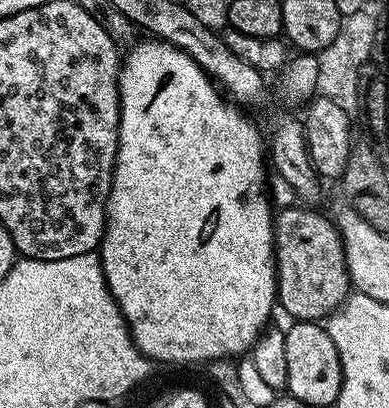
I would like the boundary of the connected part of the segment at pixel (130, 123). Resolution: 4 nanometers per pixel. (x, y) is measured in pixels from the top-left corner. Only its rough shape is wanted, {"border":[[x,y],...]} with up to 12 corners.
{"border":[[142,38],[100,259],[135,346],[198,364],[271,323],[261,132]]}

